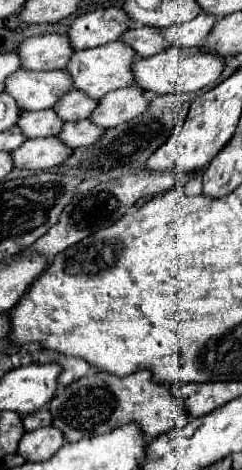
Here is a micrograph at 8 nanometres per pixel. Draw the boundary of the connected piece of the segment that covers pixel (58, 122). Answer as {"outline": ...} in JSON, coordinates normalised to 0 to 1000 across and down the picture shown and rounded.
{"outline":[[[178,232],[178,236],[95,236],[70,266],[95,274],[95,283],[120,296],[145,291],[219,291],[260,274],[260,253],[236,249],[219,232]]]}

